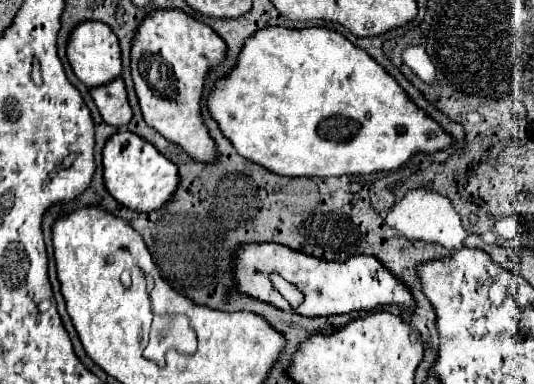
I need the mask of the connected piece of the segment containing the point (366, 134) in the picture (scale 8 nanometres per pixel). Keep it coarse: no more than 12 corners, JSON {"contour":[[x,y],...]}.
{"contour":[[266,26],[210,116],[278,176],[452,138],[336,30]]}

